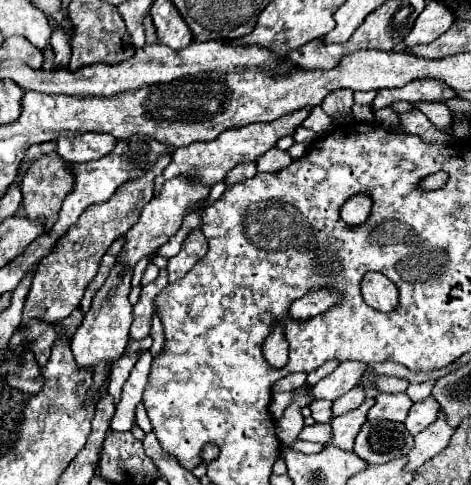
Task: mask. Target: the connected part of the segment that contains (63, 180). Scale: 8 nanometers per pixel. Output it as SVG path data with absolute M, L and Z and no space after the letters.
M58 153L42 155L34 163L30 163L30 167L24 173L24 179L20 183L24 215L28 219L32 219L32 221L44 219L46 221L44 223L44 229L50 231L52 225L58 221L58 213L60 213L62 201L64 201L64 197L68 195L70 189L72 189L72 177L68 177L68 171L66 169L60 169L60 155Z

